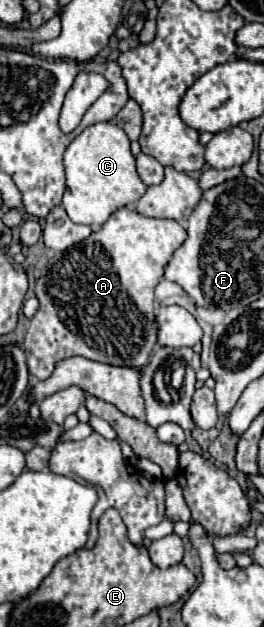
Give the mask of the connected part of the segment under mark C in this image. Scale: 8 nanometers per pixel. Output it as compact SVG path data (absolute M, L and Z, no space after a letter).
M111 121L89 125L71 141L65 151L65 173L67 189L63 195L63 209L71 221L83 225L103 225L113 211L119 207L133 207L147 191L147 185L135 169L129 137Z

